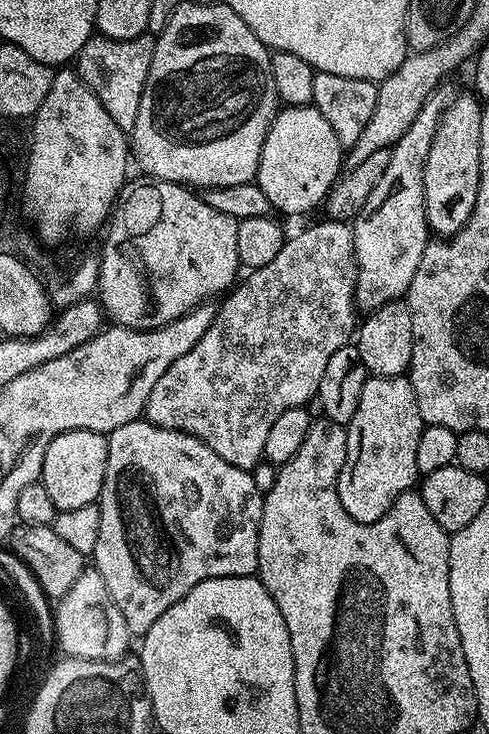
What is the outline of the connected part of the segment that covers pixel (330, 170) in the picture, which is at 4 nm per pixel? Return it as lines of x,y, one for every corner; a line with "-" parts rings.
314,106
281,107
266,134
255,178
262,194
270,198
273,209
292,216
300,216
311,208
319,209
341,172
342,149
330,122

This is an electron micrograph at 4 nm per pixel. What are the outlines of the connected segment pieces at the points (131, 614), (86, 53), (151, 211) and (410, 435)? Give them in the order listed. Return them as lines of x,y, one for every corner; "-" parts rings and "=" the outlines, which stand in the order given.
146,418
126,422
126,426
118,426
113,432
107,433
108,453
106,454
106,474
100,491
99,506
102,514
102,526
98,526
98,546
94,546
91,559
94,566
102,574
106,581
106,590
110,590
110,598
114,598
114,606
122,610
122,618
126,618
126,626
133,637
142,638
178,602
178,598
186,598
198,582
206,582
210,578
222,578
223,576
256,576
258,572
258,534
262,522
262,510
264,509
264,492
256,485
253,473
247,468
230,466
226,458
218,458
210,446
206,446
196,436
191,436
178,430
163,428
157,424
151,424
=
94,34
82,46
80,55
74,61
75,71
94,94
98,94
98,102
106,106
106,114
118,122
124,133
131,133
134,122
138,119
138,106
142,102
142,90
146,90
146,78
150,74
150,62
154,62
154,46
156,36
145,34
138,38
119,40
=
140,174
137,180
132,178
125,183
116,197
114,211
106,228
107,232
108,237
104,240
104,249
101,250
100,256
98,255
100,265
98,303
106,313
107,319
113,325
121,328
161,328
166,326
170,322
182,318
187,312
197,308
199,304
227,293
237,283
236,271
241,271
242,268
238,258
238,222
234,218
230,218
230,214
221,214
219,210
214,210
214,206
206,206
203,195
197,194
193,189
169,180
158,180
155,176
=
369,375
366,386
362,386
362,398
358,398
358,410
354,410
354,418
346,427
346,458
338,474
338,498
350,518
373,524
418,480
418,438
422,438
426,425
418,414
407,375

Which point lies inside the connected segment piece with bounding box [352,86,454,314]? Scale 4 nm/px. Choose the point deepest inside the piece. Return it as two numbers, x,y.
391,232

